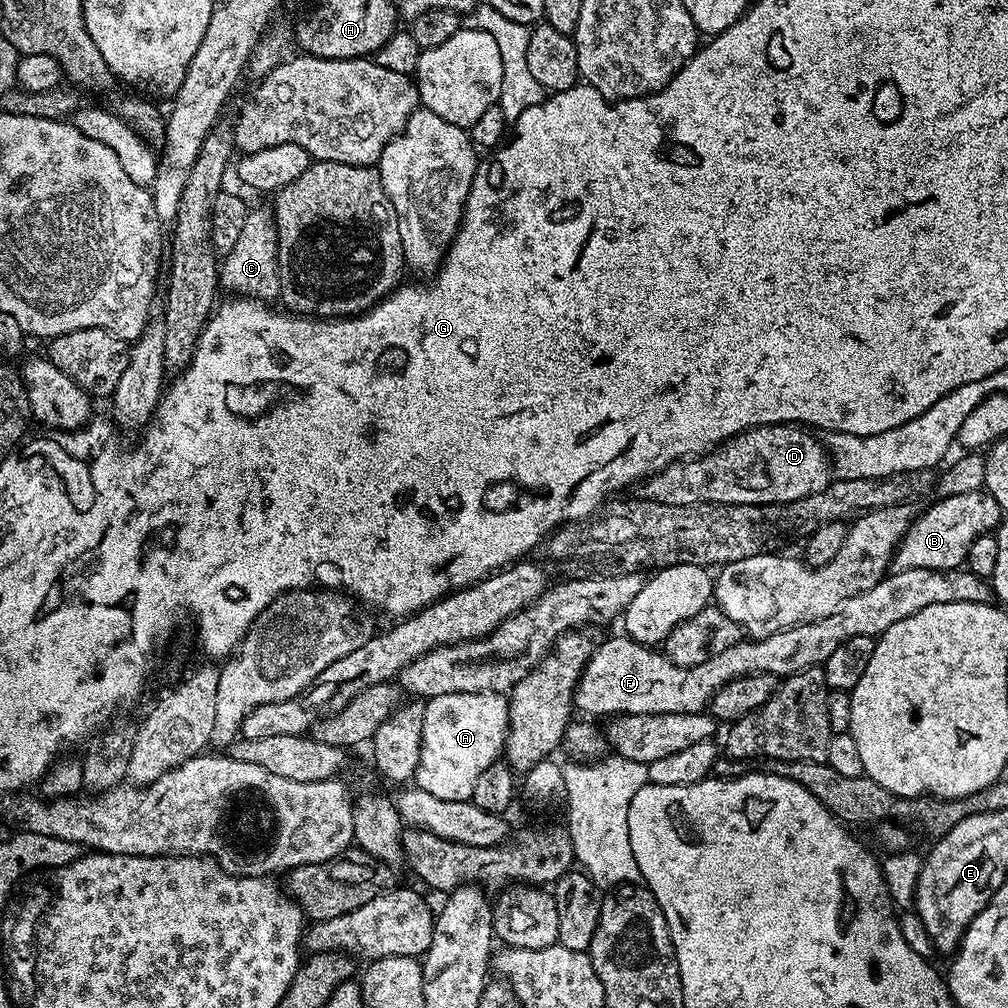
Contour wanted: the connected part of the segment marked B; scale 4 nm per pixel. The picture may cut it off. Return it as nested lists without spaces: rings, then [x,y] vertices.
[[[981,490],[970,494],[954,494],[935,501],[928,512],[921,511],[908,527],[908,533],[900,540],[894,564],[897,569],[921,568],[946,571],[959,569],[968,559],[970,546],[979,536],[987,536],[1002,519],[998,502]]]

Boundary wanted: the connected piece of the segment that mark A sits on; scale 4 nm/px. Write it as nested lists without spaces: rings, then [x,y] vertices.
[[[459,692],[431,697],[424,705],[420,757],[414,777],[415,787],[443,800],[471,800],[474,782],[486,766],[497,763],[508,738],[508,698],[503,692]]]

